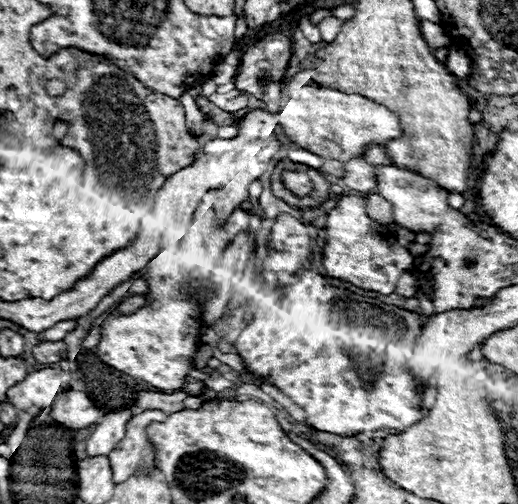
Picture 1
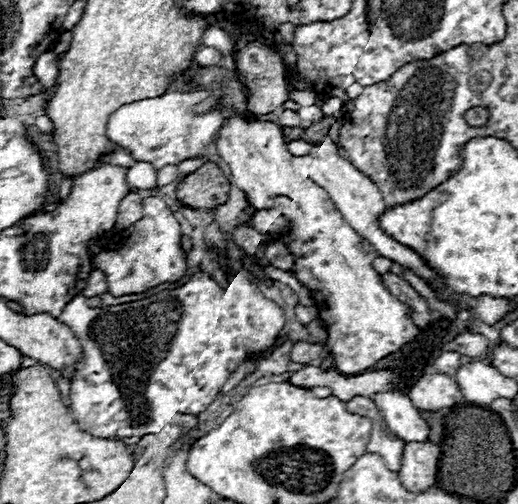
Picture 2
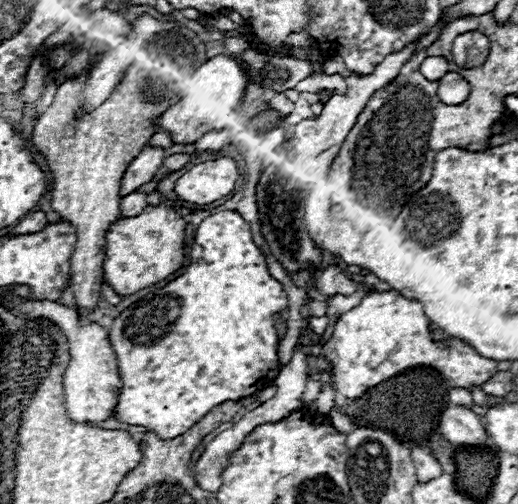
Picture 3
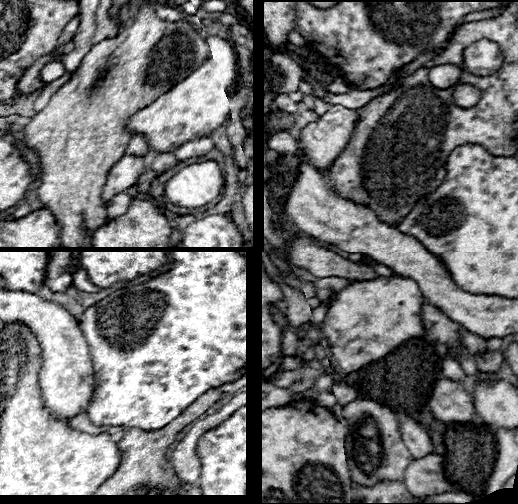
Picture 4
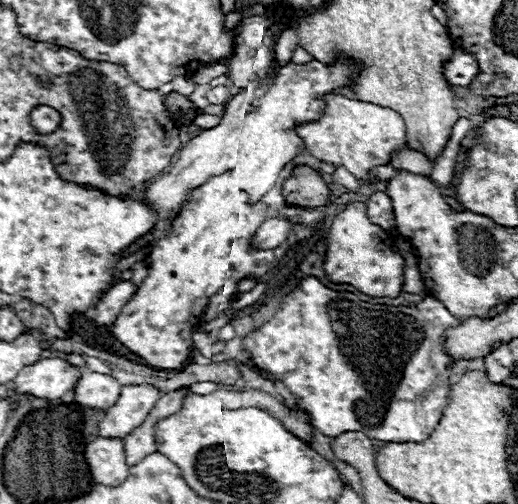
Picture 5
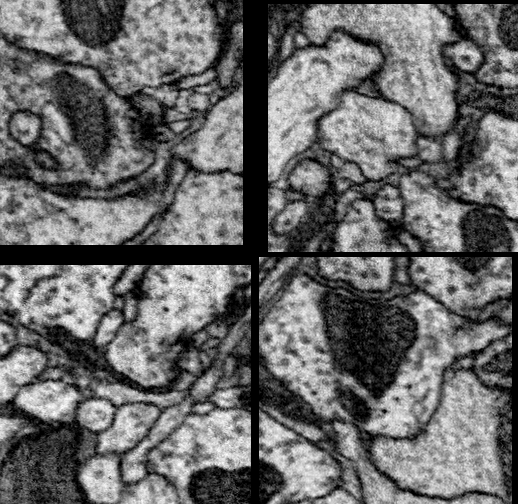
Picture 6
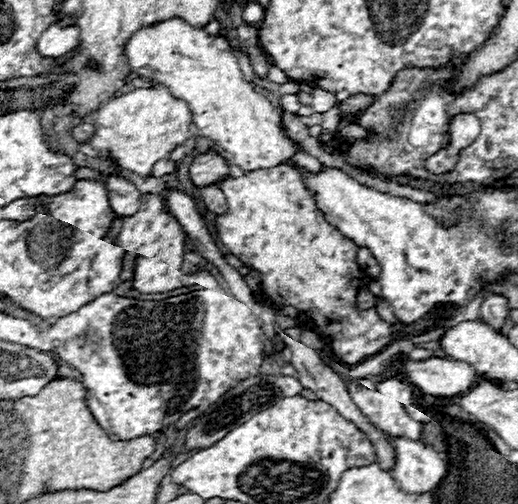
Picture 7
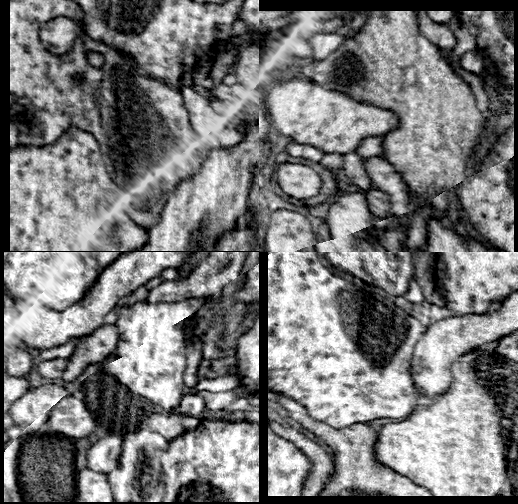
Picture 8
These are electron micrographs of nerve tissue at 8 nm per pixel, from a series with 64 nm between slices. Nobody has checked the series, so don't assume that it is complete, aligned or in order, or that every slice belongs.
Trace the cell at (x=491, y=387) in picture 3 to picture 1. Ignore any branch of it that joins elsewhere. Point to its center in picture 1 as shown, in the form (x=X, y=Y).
(x=46, y=354)

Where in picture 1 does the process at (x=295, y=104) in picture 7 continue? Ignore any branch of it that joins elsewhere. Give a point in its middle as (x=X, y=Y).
(x=239, y=102)

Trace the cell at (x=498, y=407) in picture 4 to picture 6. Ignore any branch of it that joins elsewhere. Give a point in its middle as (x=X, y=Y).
(x=47, y=401)

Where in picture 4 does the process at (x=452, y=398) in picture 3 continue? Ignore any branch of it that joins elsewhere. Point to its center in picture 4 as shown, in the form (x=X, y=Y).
(x=452, y=370)

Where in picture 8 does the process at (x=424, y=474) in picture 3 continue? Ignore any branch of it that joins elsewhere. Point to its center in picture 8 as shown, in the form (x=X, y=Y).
(x=100, y=459)

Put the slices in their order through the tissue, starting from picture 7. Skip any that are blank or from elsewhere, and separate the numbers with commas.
7, 6, 5, 2, 1, 8, 4, 3

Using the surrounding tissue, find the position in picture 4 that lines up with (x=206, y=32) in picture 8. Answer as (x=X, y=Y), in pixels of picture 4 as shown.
(x=321, y=41)

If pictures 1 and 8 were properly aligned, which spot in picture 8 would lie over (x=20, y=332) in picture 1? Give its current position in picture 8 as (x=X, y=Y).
(x=30, y=344)

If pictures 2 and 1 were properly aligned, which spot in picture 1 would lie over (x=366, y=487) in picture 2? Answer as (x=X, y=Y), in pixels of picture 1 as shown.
(x=146, y=490)

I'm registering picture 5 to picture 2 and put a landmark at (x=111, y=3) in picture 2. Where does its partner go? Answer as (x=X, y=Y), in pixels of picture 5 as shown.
(x=400, y=3)

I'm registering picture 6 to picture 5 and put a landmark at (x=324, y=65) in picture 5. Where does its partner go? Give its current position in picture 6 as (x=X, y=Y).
(x=332, y=56)

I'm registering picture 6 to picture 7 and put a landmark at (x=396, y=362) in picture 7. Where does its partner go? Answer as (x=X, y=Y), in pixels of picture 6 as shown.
(x=101, y=381)

